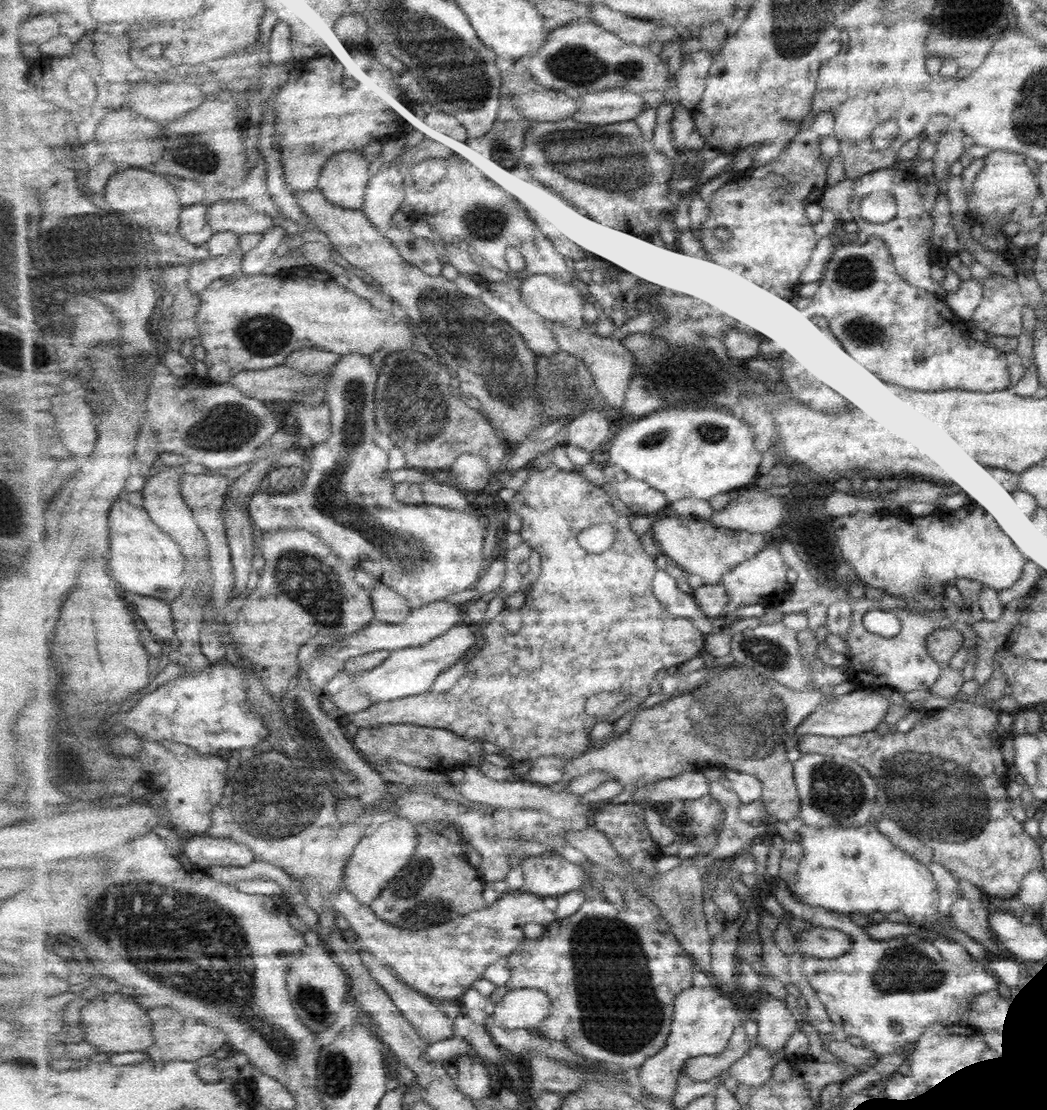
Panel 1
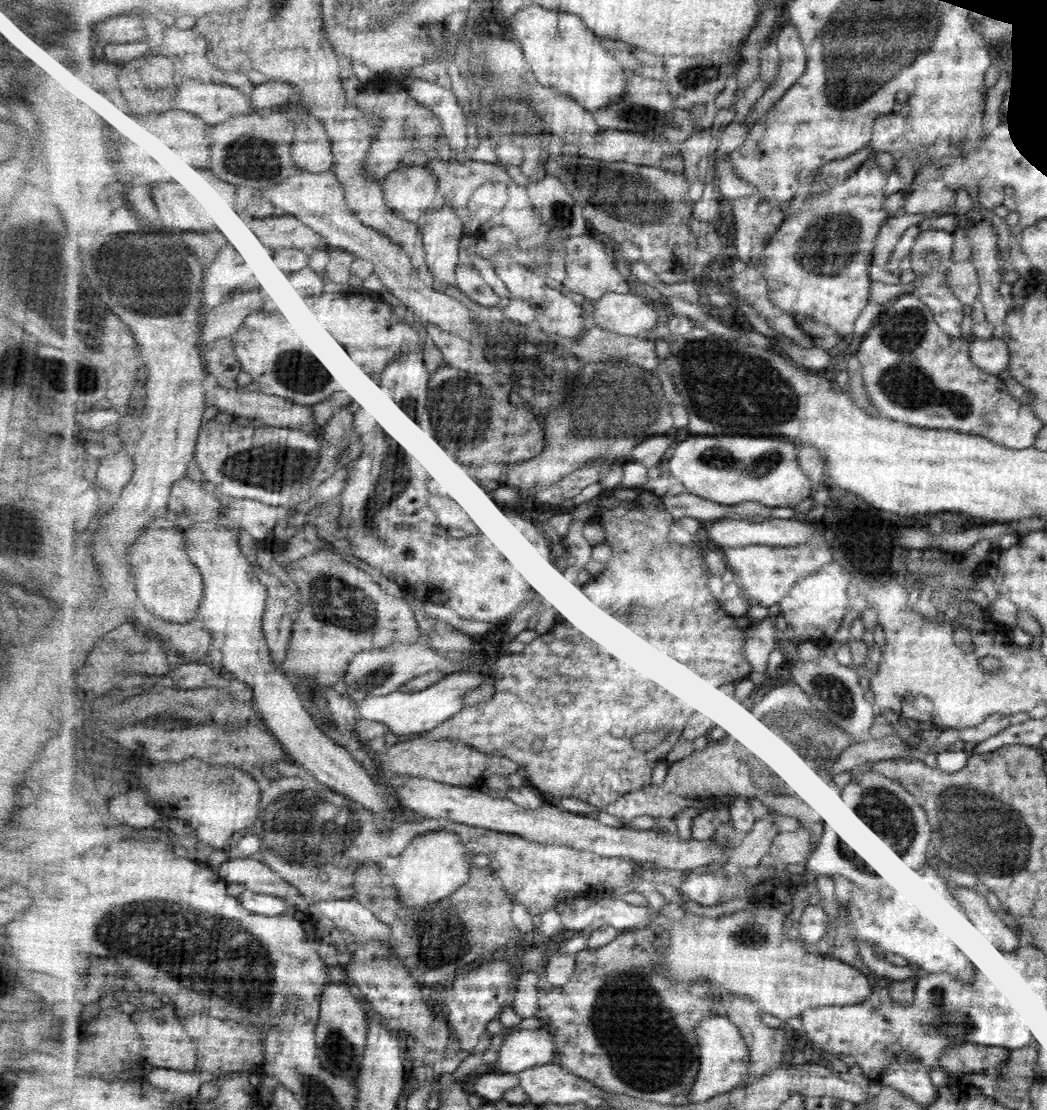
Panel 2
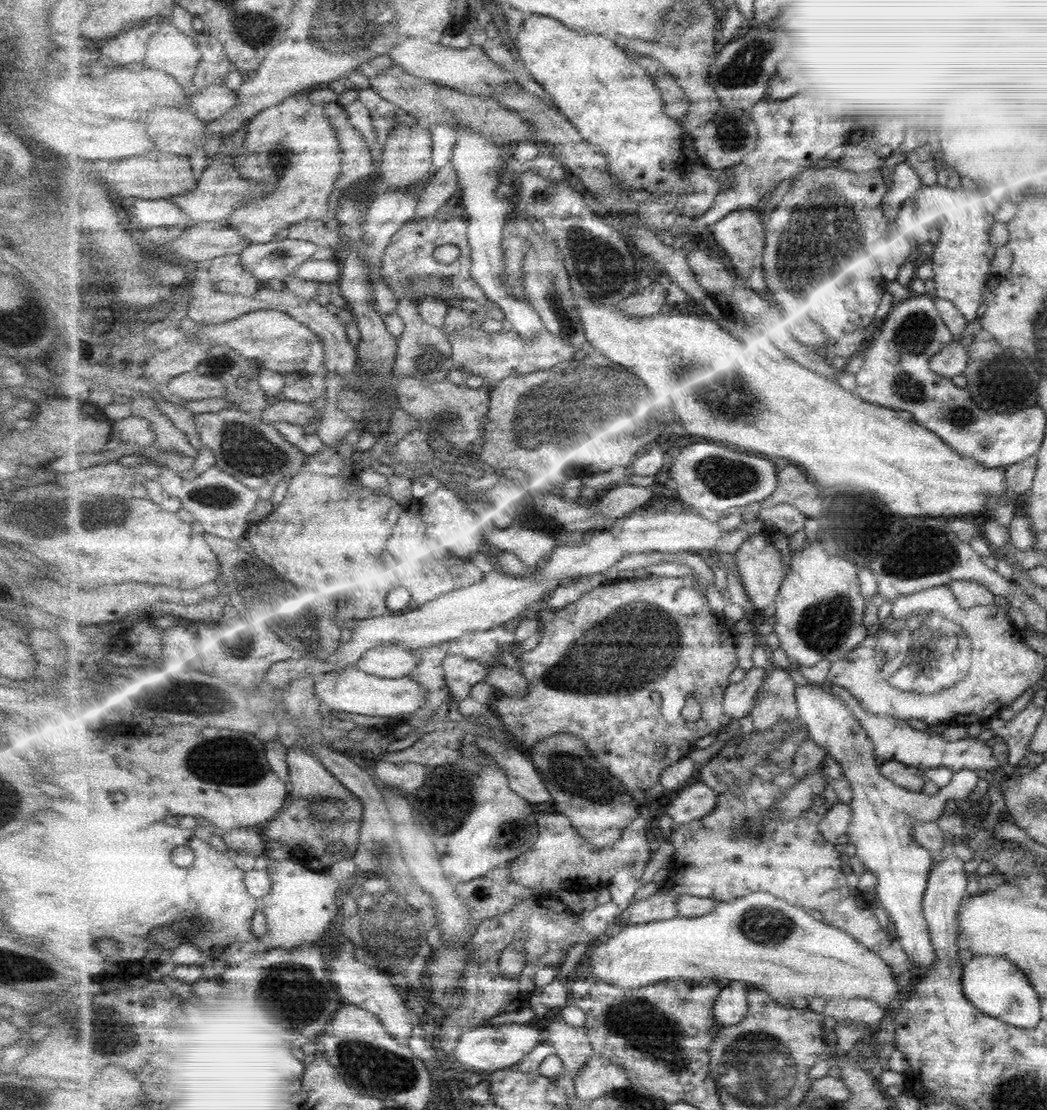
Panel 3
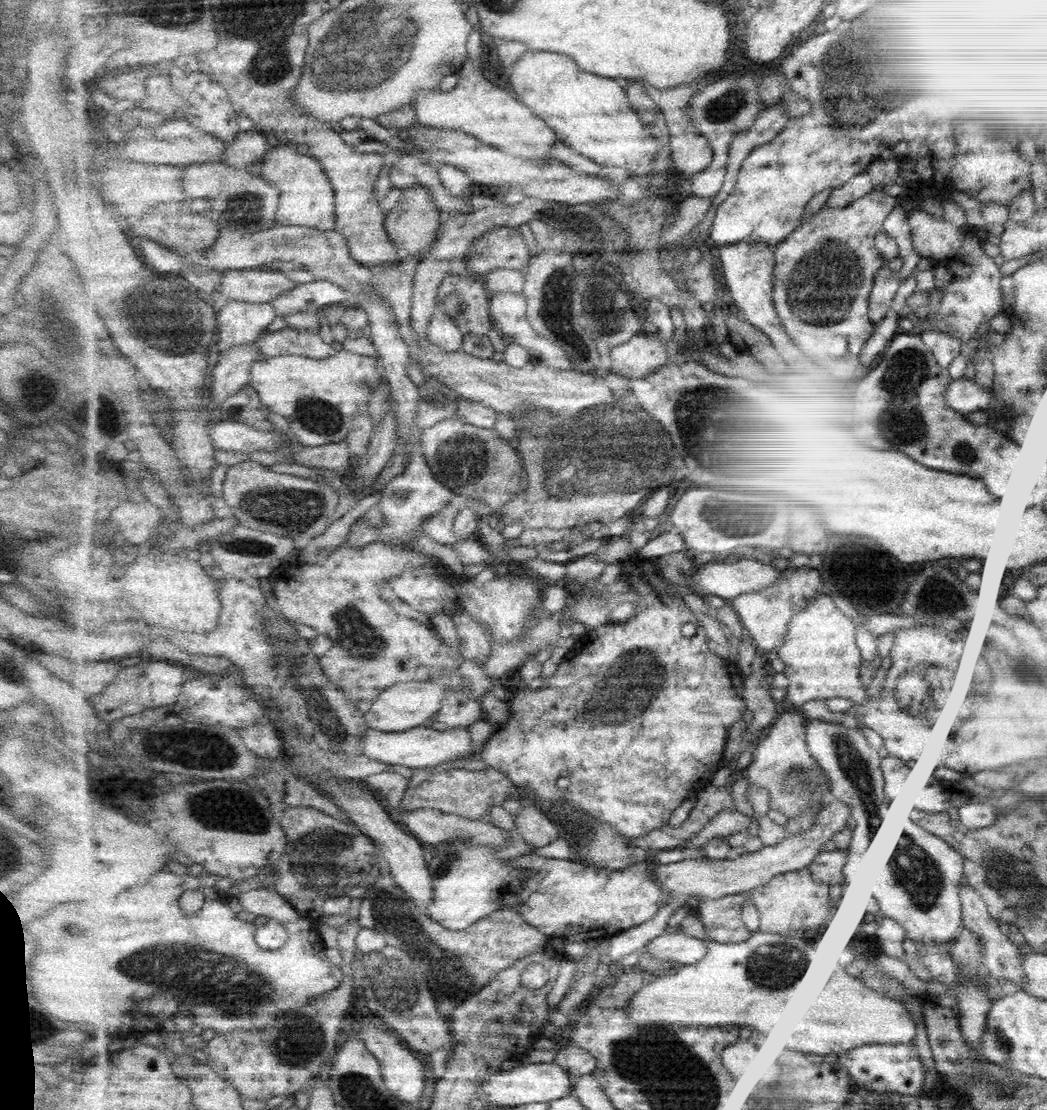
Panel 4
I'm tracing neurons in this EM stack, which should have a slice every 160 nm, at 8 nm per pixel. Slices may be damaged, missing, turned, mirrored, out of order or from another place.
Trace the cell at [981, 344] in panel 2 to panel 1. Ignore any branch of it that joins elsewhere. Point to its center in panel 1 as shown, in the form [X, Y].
[962, 303]

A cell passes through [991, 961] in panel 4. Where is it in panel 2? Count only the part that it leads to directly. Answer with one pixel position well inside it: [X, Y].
[998, 936]

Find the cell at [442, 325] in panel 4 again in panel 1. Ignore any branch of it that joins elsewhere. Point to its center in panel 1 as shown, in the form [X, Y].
[386, 194]

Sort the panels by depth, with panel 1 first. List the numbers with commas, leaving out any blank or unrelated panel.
1, 2, 4, 3

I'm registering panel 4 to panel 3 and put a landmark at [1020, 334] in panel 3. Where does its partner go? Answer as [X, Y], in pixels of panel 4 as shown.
[1015, 368]

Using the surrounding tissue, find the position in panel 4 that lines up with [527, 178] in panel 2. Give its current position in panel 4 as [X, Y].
[524, 225]

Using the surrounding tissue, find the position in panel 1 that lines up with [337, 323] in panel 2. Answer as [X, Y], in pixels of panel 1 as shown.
[281, 305]

